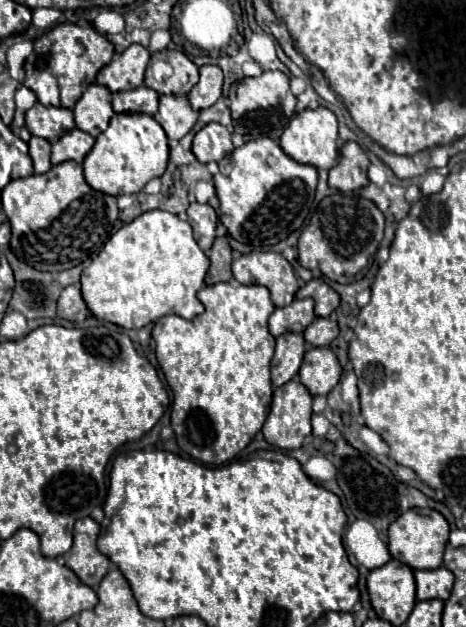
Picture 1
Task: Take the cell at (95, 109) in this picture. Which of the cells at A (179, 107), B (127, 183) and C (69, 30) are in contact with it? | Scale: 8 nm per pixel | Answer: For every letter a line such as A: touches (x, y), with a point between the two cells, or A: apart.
A: apart
B: touches (107, 126)
C: touches (81, 94)

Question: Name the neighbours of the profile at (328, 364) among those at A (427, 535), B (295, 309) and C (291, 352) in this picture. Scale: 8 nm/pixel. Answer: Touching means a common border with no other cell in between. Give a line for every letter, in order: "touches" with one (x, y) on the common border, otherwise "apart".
A: apart
B: apart
C: touches (301, 362)

